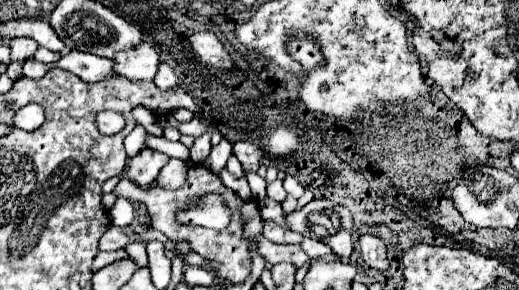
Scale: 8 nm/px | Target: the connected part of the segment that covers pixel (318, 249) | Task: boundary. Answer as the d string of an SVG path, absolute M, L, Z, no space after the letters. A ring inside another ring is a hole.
M303 239L301 241L301 249L309 255L309 257L321 257L321 255L327 255L331 253L331 247L323 241L317 241L317 239Z

